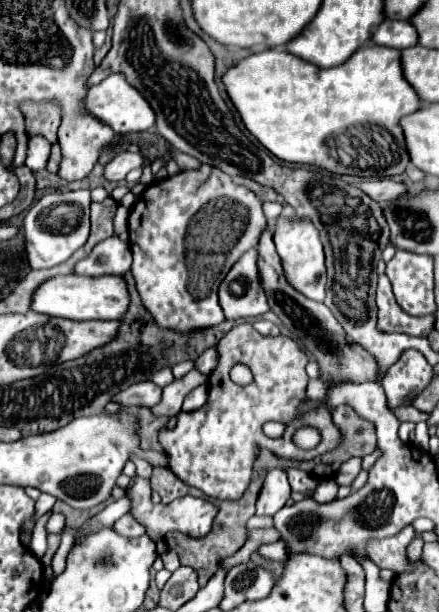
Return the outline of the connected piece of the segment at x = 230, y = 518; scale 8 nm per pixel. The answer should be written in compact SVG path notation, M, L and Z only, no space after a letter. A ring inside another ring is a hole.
M262 450L258 460L256 460L256 464L254 464L254 476L252 476L252 482L250 482L246 494L240 500L234 500L234 502L218 502L216 526L212 526L212 530L204 538L190 538L190 536L180 534L180 532L170 532L170 534L164 536L168 548L174 550L180 556L180 562L184 566L192 566L198 572L200 586L204 586L210 580L210 576L218 570L220 558L232 556L234 552L238 552L244 546L244 542L246 542L246 520L252 518L254 512L256 512L254 504L258 500L258 492L262 488L262 480L266 478L266 472L270 468L284 468L286 470L286 460L280 460L278 456L274 456L268 450Z

